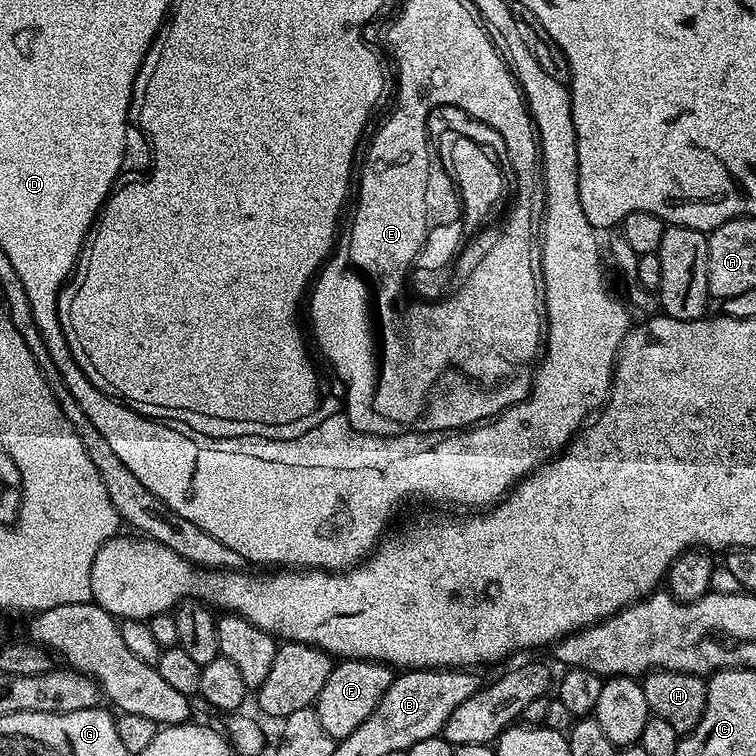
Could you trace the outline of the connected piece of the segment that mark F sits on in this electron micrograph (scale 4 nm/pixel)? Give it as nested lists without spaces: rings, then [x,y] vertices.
[[[344,658],[333,663],[330,678],[326,678],[326,686],[322,686],[314,705],[318,722],[322,722],[322,730],[326,730],[326,734],[337,742],[354,734],[354,730],[358,730],[358,726],[362,726],[362,722],[374,714],[378,702],[382,702],[382,694],[390,690],[393,679],[393,669],[379,660]]]

